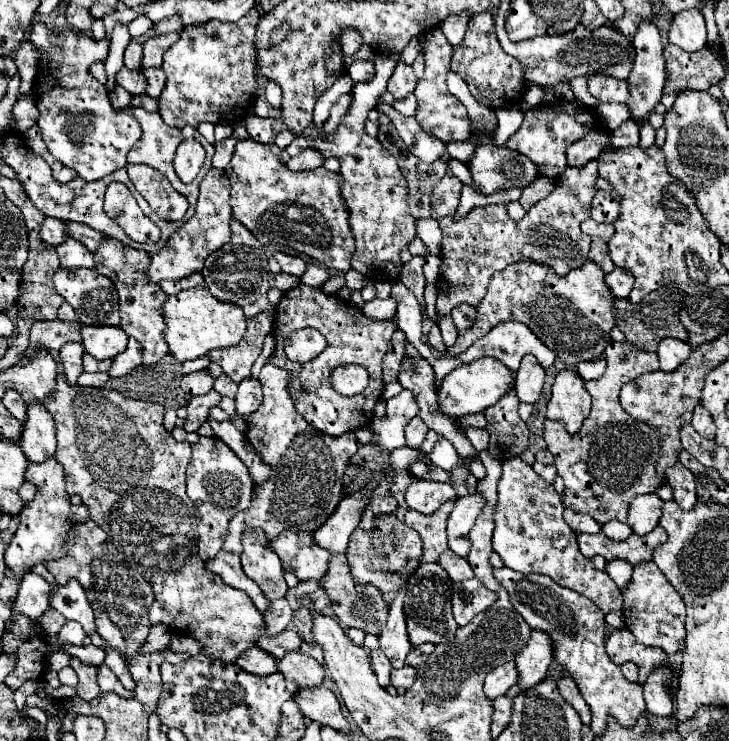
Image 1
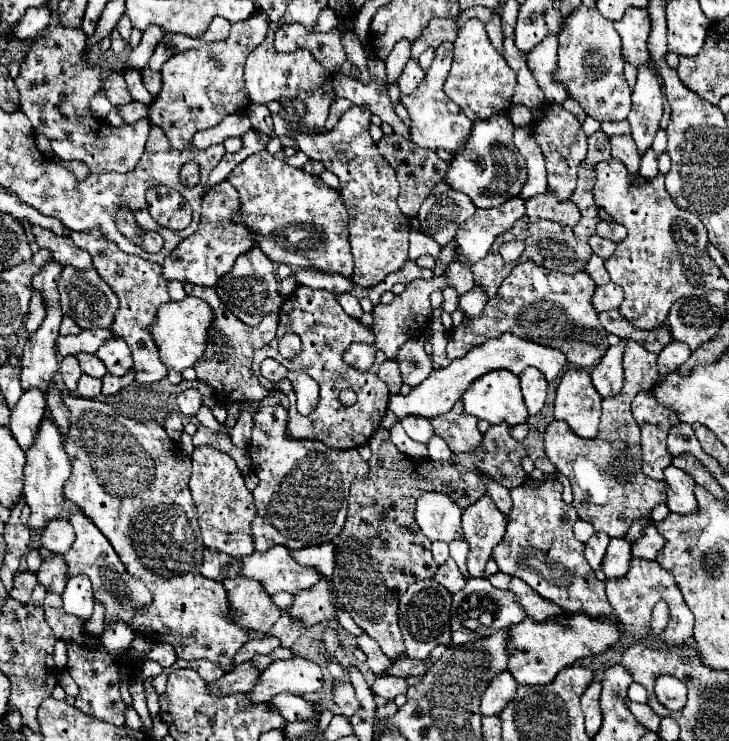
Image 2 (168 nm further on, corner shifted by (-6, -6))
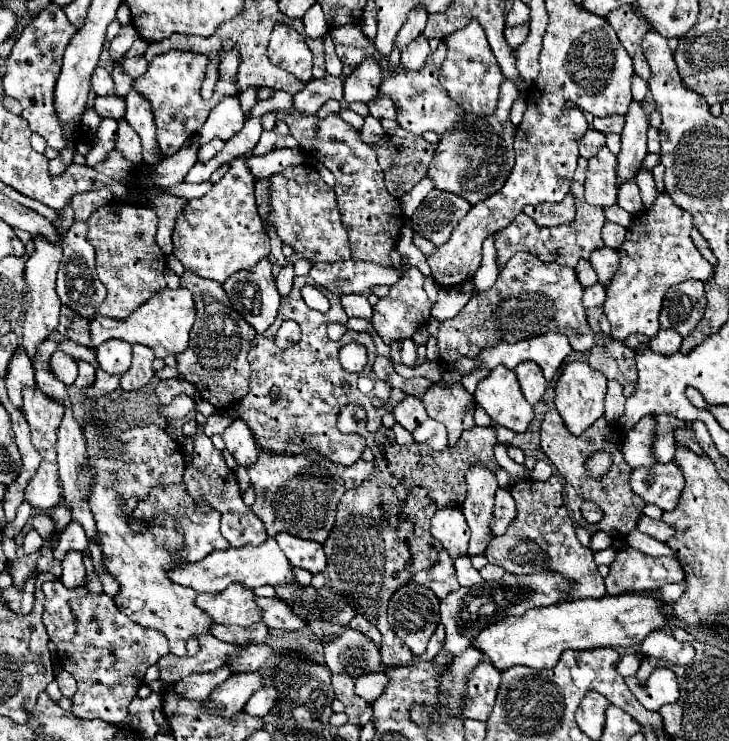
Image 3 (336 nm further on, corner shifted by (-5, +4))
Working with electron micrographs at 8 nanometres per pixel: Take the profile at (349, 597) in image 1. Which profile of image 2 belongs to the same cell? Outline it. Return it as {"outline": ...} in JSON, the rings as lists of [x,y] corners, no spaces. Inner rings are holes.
{"outline":[[[321,579],[317,585],[305,591],[297,591],[293,595],[293,603],[285,609],[285,613],[291,617],[291,621],[299,621],[305,627],[313,627],[323,619],[335,617],[335,599],[337,595],[329,591],[329,581]]]}

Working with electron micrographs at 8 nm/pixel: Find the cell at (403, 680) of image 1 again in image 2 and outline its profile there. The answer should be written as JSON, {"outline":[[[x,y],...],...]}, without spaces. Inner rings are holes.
{"outline":[[[383,675],[383,677],[375,679],[375,683],[371,685],[371,691],[373,691],[373,695],[385,697],[385,699],[395,699],[401,693],[407,693],[407,683],[403,677]]]}

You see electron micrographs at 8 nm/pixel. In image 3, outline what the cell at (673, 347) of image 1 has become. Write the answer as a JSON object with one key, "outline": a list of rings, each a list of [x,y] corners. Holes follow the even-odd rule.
{"outline":[[[660,329],[660,333],[656,337],[652,337],[648,345],[654,353],[662,353],[662,355],[668,357],[668,355],[672,355],[680,349],[680,343],[682,343],[680,333],[676,333],[674,329],[668,329],[668,331]]]}

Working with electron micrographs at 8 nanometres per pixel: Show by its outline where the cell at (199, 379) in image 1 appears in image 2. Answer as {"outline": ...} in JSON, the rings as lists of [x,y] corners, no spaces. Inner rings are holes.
{"outline":[[[195,389],[183,391],[183,393],[177,397],[177,405],[179,405],[179,411],[181,411],[185,417],[193,417],[193,415],[197,413],[197,409],[201,407],[201,395],[199,395],[199,391],[195,391]]]}

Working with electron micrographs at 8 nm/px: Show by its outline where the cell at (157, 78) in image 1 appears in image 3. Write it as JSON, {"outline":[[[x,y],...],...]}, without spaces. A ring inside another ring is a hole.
{"outline":[[[124,57],[122,67],[124,67],[124,71],[132,79],[138,79],[138,77],[142,77],[148,71],[148,61],[144,57],[132,57],[132,59],[130,57]]]}

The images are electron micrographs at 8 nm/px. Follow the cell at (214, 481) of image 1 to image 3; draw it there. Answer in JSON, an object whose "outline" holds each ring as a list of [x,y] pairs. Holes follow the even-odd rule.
{"outline":[[[194,435],[194,455],[192,463],[184,471],[184,487],[188,495],[192,495],[194,501],[204,501],[212,509],[220,511],[220,531],[224,539],[232,547],[244,547],[244,545],[260,545],[268,535],[264,533],[264,523],[258,519],[258,515],[242,501],[238,479],[232,469],[228,469],[222,451],[218,451],[210,437],[206,435]]]}

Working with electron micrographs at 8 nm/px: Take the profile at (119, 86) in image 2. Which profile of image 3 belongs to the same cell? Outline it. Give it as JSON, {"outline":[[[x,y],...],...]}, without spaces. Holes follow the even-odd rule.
{"outline":[[[96,67],[94,75],[92,75],[92,89],[96,91],[96,95],[114,95],[116,93],[114,79],[104,67]]]}

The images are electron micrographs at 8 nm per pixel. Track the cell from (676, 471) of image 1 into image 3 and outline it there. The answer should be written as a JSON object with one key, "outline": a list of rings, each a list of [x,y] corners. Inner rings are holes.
{"outline":[[[674,461],[656,465],[656,469],[634,469],[630,475],[632,491],[664,511],[672,511],[678,505],[684,483],[686,479]]]}

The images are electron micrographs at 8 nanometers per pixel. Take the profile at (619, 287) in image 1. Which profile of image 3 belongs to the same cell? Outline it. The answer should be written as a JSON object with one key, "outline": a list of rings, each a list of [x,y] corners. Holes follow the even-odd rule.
{"outline":[[[602,283],[584,289],[584,297],[582,297],[584,307],[602,307],[604,301],[606,301],[606,287]]]}

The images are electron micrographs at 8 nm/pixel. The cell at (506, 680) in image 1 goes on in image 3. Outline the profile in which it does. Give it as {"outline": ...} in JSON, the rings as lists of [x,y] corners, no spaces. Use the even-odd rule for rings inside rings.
{"outline":[[[482,661],[468,675],[466,699],[470,697],[470,701],[464,701],[464,711],[462,711],[464,717],[486,721],[494,707],[500,681],[502,681],[502,671],[496,669],[490,661]]]}

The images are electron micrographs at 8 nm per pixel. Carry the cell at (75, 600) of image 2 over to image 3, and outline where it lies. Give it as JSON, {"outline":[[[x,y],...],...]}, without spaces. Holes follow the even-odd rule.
{"outline":[[[72,551],[68,553],[68,557],[62,561],[62,577],[60,581],[64,583],[64,587],[68,589],[76,589],[76,587],[84,587],[84,563],[82,563],[82,553],[80,551]]]}

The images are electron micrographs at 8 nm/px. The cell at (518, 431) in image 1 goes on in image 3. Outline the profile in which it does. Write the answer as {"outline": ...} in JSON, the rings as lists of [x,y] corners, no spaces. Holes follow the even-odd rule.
{"outline":[[[380,425],[380,429],[374,433],[366,431],[364,439],[366,439],[366,445],[374,453],[376,469],[372,471],[372,477],[368,477],[362,485],[354,489],[348,489],[344,497],[340,499],[340,505],[336,509],[336,525],[332,527],[332,533],[328,535],[324,543],[326,557],[328,557],[326,575],[328,575],[330,585],[338,589],[340,595],[344,597],[348,595],[348,603],[350,603],[350,593],[342,593],[342,591],[358,593],[354,601],[354,609],[358,615],[366,617],[368,621],[372,621],[372,625],[380,629],[382,633],[380,653],[382,653],[384,665],[406,665],[412,659],[412,651],[408,649],[408,645],[404,645],[404,641],[400,641],[400,637],[396,637],[396,633],[392,633],[392,625],[388,623],[384,609],[388,609],[390,597],[402,585],[406,585],[418,571],[432,567],[436,563],[436,557],[442,545],[430,535],[428,521],[440,505],[458,505],[458,507],[462,505],[466,497],[466,479],[464,479],[466,469],[474,465],[482,465],[490,469],[492,473],[500,469],[498,461],[494,459],[494,445],[498,445],[498,439],[496,439],[496,429],[492,425],[464,431],[458,443],[448,445],[444,451],[434,451],[434,449],[428,449],[428,445],[418,445],[418,443],[408,445],[408,447],[398,445],[392,429],[384,425]]]}

